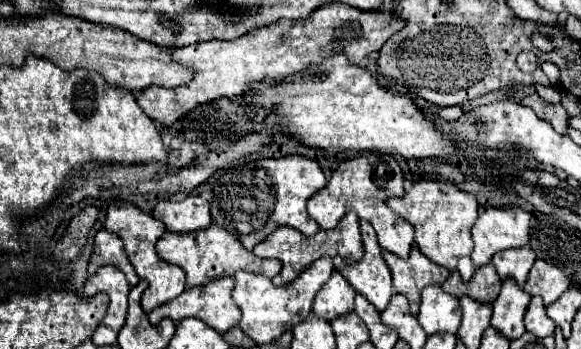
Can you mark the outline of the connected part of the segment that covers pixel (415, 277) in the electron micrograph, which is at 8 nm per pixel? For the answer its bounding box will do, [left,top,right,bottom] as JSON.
[383,247,451,315]

